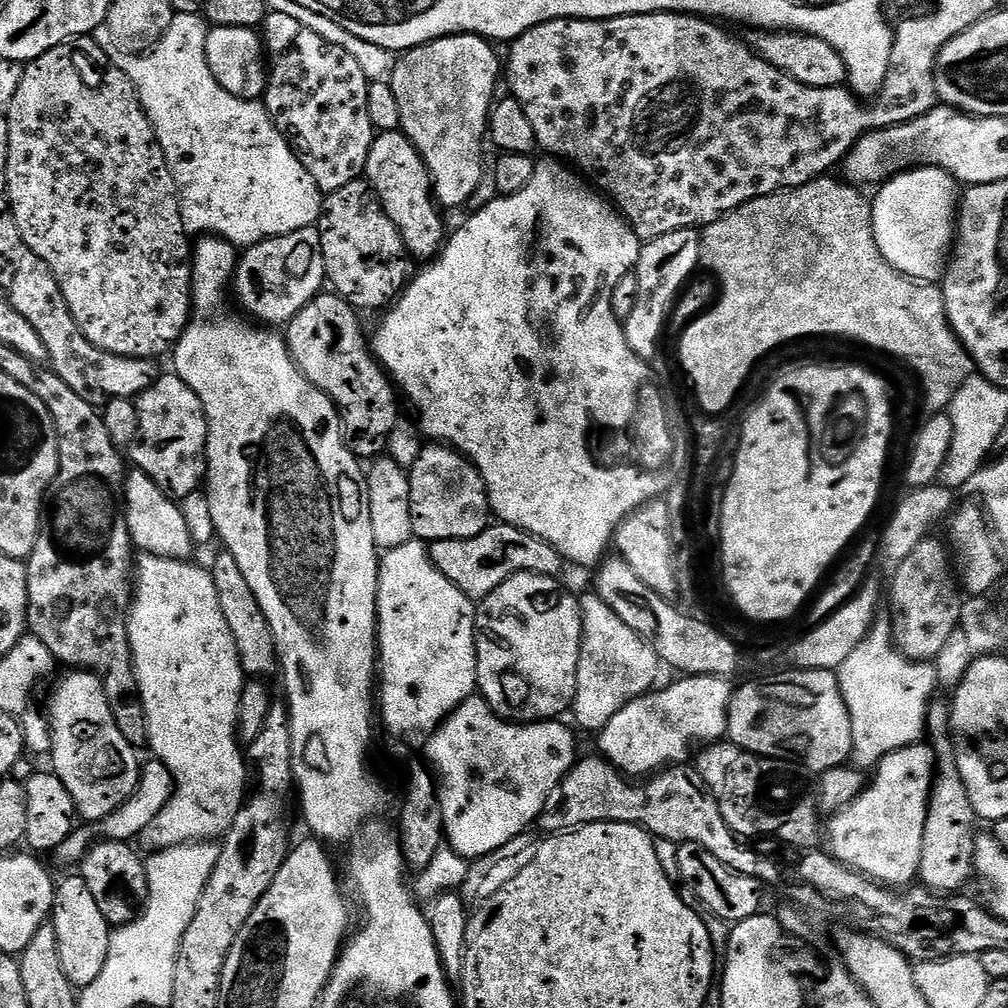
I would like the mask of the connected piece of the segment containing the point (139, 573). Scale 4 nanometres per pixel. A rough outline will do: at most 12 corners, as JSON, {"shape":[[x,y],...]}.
{"shape":[[144,554],[127,614],[170,802],[148,854],[246,803],[246,677],[207,567]]}

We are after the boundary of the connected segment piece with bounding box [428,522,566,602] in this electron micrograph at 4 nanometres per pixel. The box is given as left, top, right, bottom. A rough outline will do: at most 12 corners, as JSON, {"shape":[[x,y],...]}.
{"shape":[[503,522],[433,540],[434,566],[473,602],[519,572],[559,577],[566,561]]}

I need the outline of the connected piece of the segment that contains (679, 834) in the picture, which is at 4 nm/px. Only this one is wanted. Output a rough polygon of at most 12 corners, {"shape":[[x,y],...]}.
{"shape":[[599,754],[577,759],[539,818],[545,833],[636,824],[699,840],[768,886],[770,857],[739,844],[692,766],[633,782]]}

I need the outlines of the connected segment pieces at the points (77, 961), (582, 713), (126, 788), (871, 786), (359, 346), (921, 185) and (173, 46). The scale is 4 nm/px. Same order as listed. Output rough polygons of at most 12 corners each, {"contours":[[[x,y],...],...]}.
{"contours":[[[79,874],[56,884],[50,922],[77,990],[106,966],[114,928]],[[595,591],[579,597],[577,729],[653,691],[655,650]],[[93,672],[46,704],[51,771],[85,821],[118,810],[142,760]],[[931,743],[886,754],[827,817],[839,863],[893,890],[920,874]],[[321,294],[286,325],[349,450],[383,453],[397,389],[357,309]],[[941,168],[893,176],[872,200],[882,258],[943,281],[958,182]],[[175,13],[155,47],[91,37],[134,82],[185,233],[247,250],[322,193],[259,99]]]}

